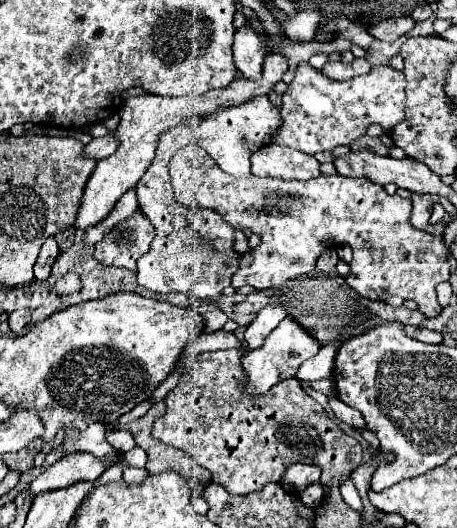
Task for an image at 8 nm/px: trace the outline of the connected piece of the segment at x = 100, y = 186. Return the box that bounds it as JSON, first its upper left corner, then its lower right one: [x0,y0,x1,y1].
[75,53,287,229]

